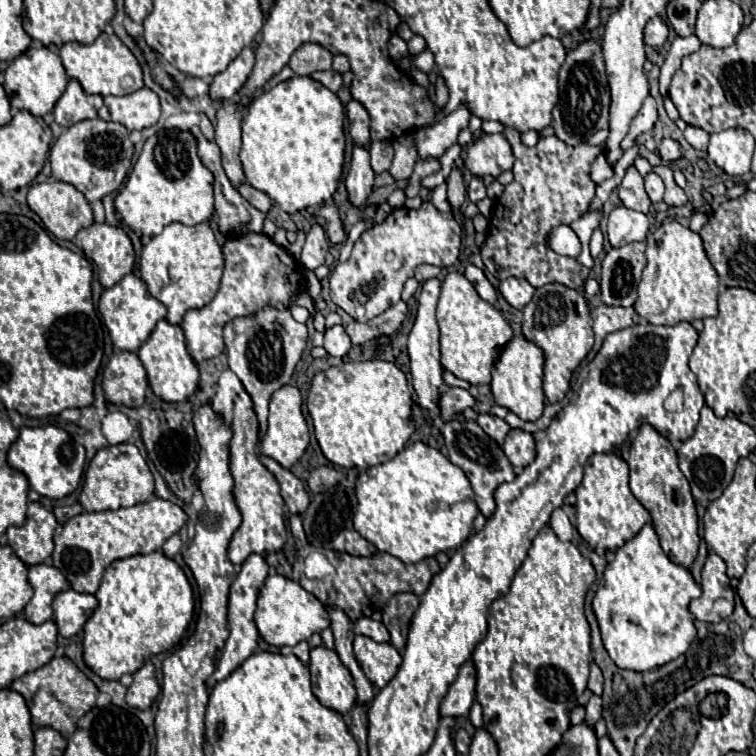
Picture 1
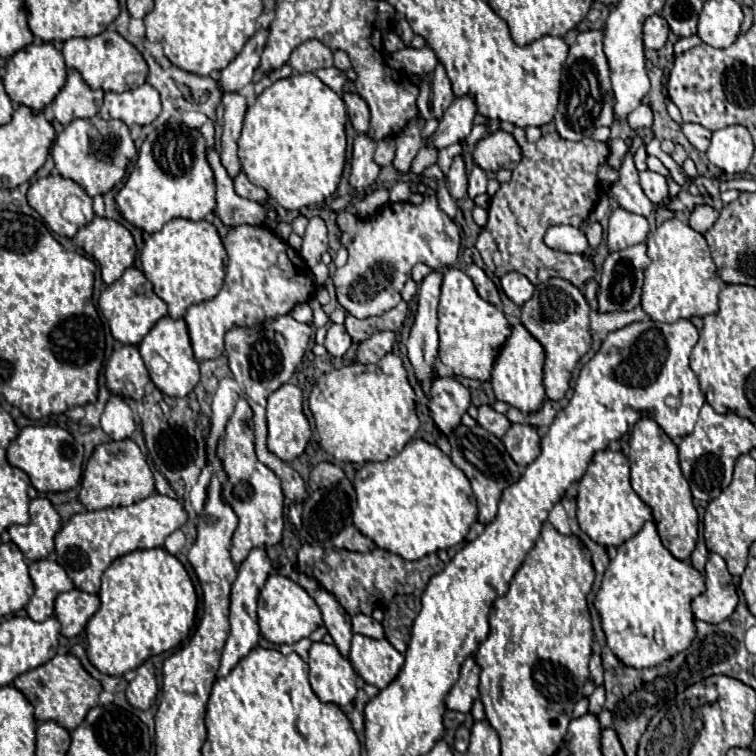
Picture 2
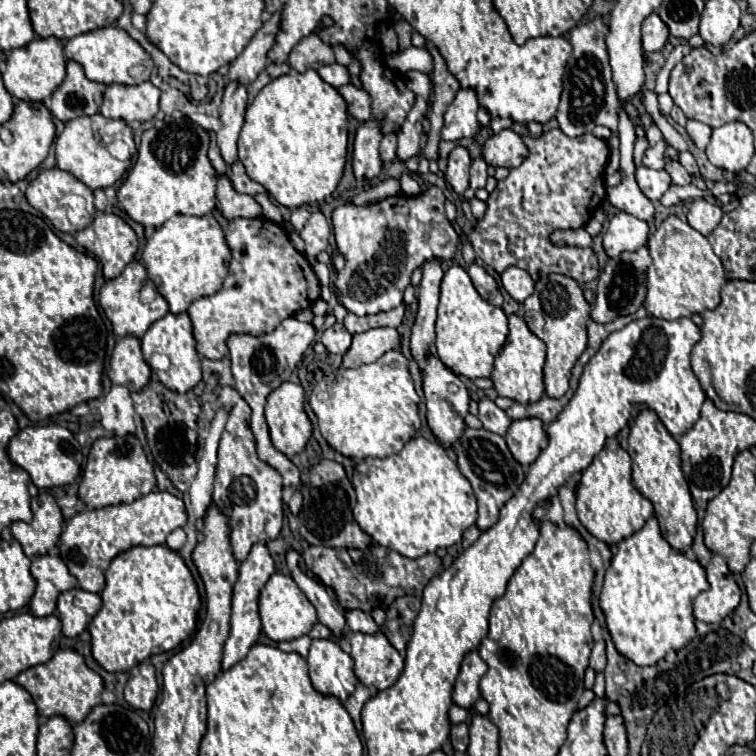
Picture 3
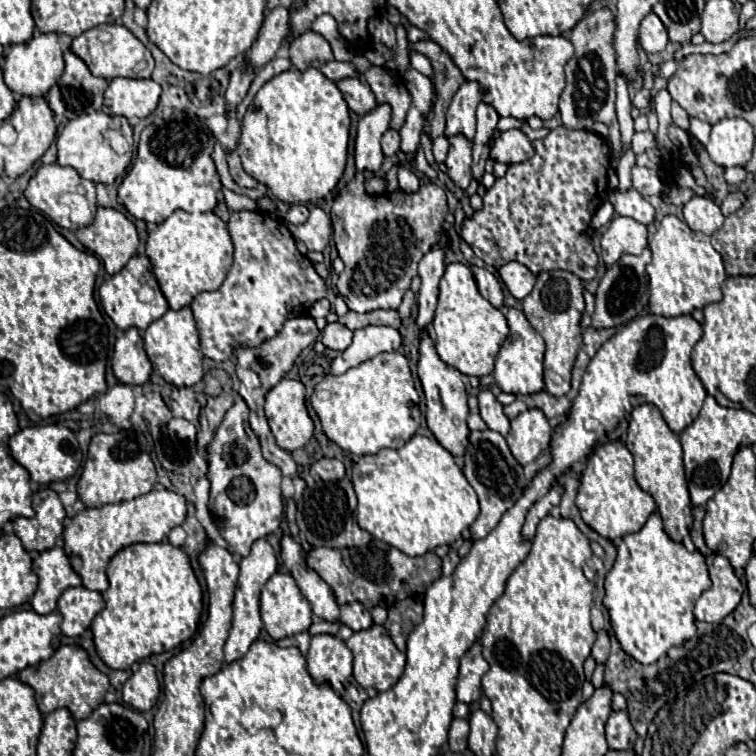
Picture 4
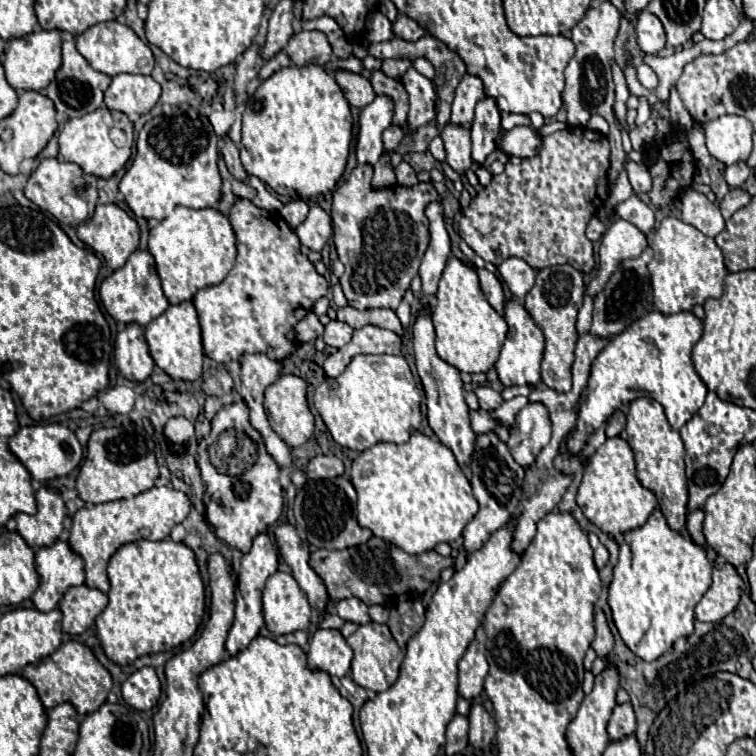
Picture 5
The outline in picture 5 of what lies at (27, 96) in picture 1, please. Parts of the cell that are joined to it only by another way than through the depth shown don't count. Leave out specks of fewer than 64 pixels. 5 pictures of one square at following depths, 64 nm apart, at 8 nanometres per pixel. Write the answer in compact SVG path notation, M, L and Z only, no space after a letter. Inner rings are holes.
M36 30L20 40L10 40L8 50L4 54L4 70L6 70L6 80L14 90L34 90L42 92L56 76L56 72L62 66L62 54L60 54L60 32L58 30Z

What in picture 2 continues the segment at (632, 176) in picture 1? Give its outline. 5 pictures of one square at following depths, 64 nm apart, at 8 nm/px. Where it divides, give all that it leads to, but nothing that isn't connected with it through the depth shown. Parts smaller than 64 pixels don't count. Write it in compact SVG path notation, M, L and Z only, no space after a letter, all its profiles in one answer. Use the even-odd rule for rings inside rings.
M626 152L626 160L620 166L618 184L614 184L608 194L612 198L616 198L618 204L628 212L634 212L634 214L640 214L640 216L648 216L654 210L654 204L648 200L648 196L644 194L644 190L640 186L638 170L634 166L634 160L632 160L630 152Z

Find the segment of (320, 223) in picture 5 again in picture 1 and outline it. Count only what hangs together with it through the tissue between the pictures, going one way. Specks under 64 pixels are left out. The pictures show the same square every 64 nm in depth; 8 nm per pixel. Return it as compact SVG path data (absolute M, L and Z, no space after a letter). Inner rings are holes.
M312 226L306 234L306 244L302 248L302 264L310 270L316 270L324 264L328 254L328 236L320 226Z

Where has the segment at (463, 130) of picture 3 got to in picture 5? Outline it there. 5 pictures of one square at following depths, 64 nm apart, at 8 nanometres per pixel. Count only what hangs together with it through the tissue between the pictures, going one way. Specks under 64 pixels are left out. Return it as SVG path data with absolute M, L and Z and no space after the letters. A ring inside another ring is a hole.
M466 74L460 80L458 88L456 88L456 96L454 96L454 102L452 102L450 124L470 130L472 128L472 120L474 120L474 108L482 98L484 98L482 80L476 78L476 76Z

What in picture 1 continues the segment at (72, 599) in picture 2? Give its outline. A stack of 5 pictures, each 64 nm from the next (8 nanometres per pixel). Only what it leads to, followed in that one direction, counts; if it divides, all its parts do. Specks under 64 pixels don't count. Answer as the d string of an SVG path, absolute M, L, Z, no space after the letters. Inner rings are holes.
M72 588L66 592L60 592L52 602L54 622L58 626L60 636L70 638L78 634L84 622L92 616L96 606L98 606L98 600L92 594L80 594L80 592L74 592Z

